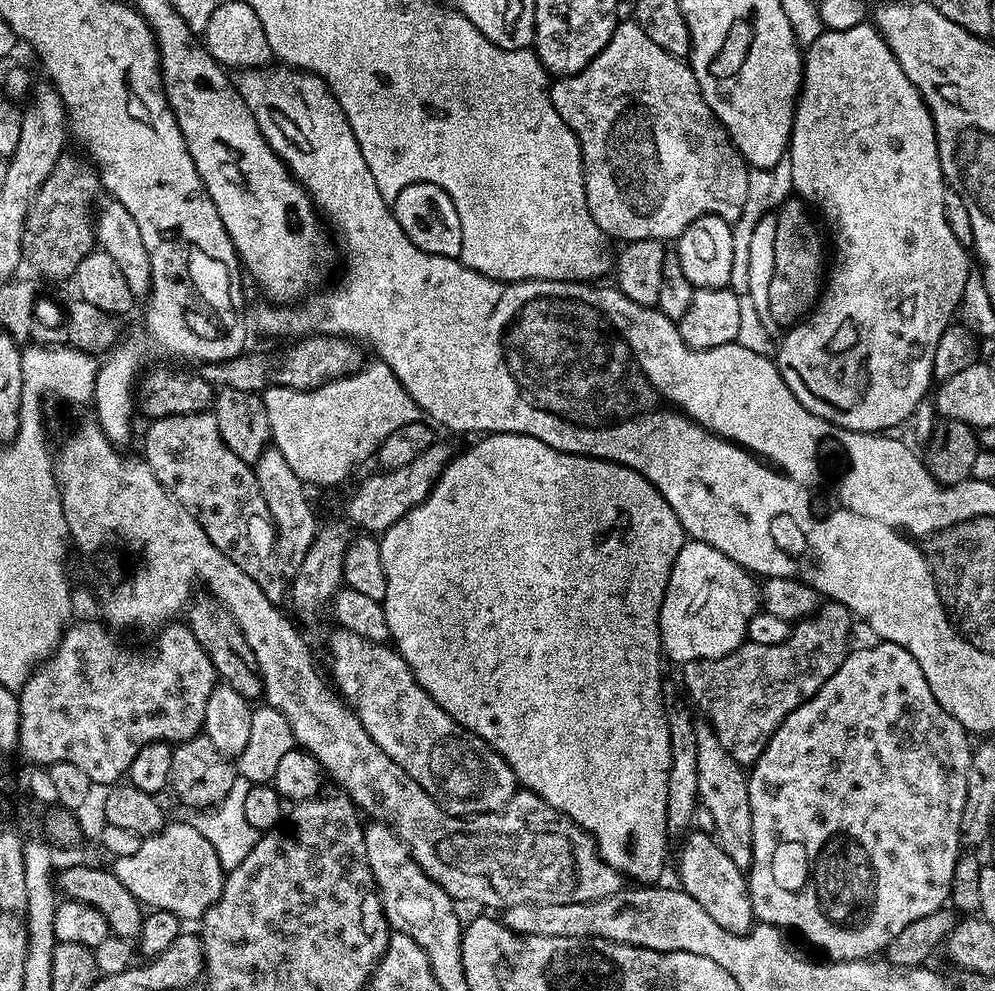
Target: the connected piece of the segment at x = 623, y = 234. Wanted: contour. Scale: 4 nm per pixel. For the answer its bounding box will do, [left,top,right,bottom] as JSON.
[550,18,749,242]

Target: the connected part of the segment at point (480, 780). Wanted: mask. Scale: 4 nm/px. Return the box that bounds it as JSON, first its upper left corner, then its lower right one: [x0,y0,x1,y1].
[328,626,518,818]

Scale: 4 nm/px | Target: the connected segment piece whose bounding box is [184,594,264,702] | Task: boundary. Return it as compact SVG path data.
M210 594L203 595L197 595L185 611L184 620L188 629L194 634L194 638L198 638L198 646L206 650L217 677L223 683L229 684L242 698L249 702L259 701L264 694L264 679L254 658L254 650L250 650L250 642L246 642L246 634L242 634L224 604Z

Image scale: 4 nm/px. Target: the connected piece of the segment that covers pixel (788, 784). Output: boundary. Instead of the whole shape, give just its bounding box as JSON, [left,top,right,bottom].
[746,642,973,960]

